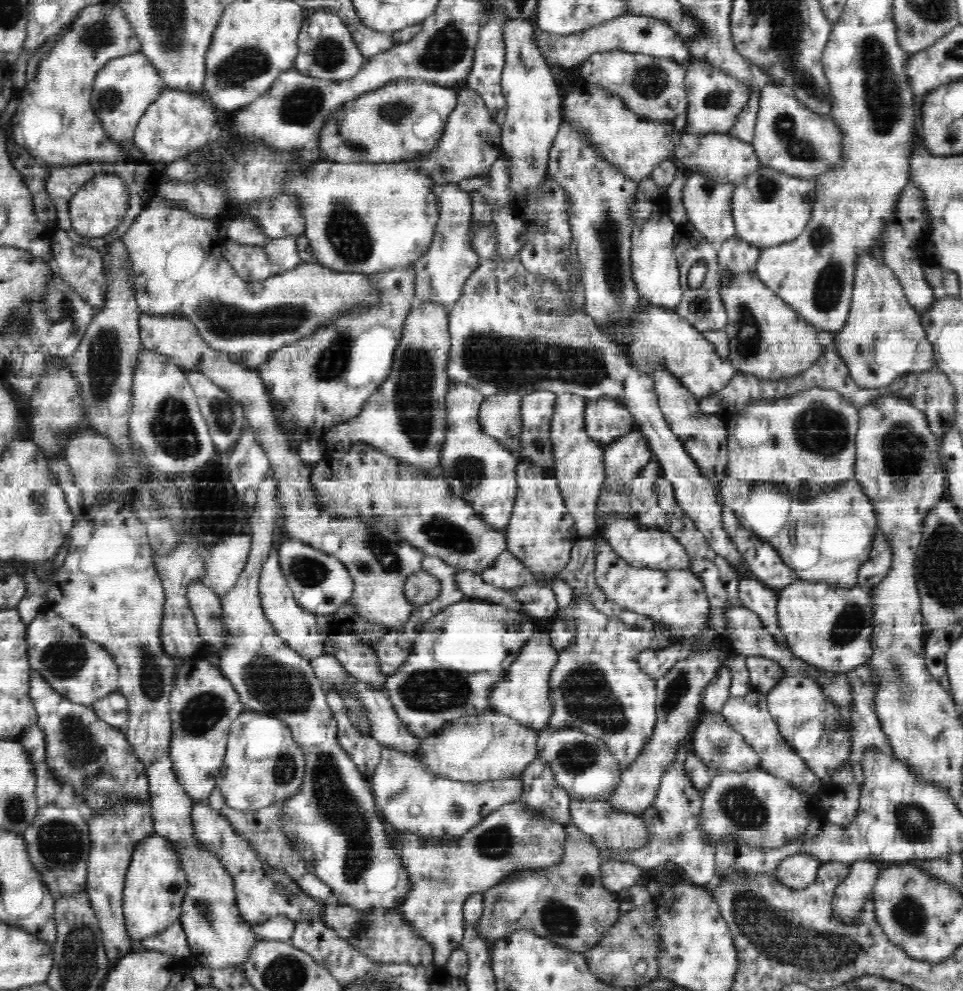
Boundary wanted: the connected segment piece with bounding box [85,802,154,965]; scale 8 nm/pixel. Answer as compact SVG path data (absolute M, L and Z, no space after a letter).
M128 802L126 806L116 806L112 810L102 812L102 815L91 815L87 820L90 838L90 852L88 854L88 876L86 892L99 920L101 939L108 959L112 965L126 953L133 952L137 946L128 938L123 914L123 892L128 868L132 861L135 849L144 839L154 833L154 819L151 807L139 802Z

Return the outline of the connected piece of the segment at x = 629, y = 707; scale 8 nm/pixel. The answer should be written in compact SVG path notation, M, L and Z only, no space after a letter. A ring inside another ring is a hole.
M588 593L574 597L561 608L557 617L560 616L572 616L576 635L570 647L557 652L558 660L550 673L554 714L546 727L577 728L595 736L604 742L621 768L628 768L652 740L657 723L657 679L642 671L636 660L637 653L666 648L674 644L674 640L608 617L595 607Z

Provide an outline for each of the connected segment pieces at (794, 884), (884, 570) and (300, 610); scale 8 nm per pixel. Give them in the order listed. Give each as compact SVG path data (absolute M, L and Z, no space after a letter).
M794 854L786 858L773 875L773 878L782 885L798 889L816 881L820 861L806 854Z
M879 530L874 533L870 558L859 568L857 584L874 588L890 574L894 560L894 551L890 539Z
M276 546L261 566L258 577L258 594L263 613L284 643L309 661L322 655L332 634L334 620L330 620L330 616L324 616L323 613L318 617L316 613L308 612L298 603L292 589L288 586L285 574L280 570L280 559L277 558Z

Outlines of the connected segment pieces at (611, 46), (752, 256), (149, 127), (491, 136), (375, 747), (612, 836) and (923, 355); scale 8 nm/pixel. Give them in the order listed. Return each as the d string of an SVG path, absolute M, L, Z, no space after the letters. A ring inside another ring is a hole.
M634 14L620 16L616 19L608 20L607 23L600 24L599 27L592 27L568 36L548 34L534 28L534 34L532 34L531 38L534 39L534 43L540 49L547 64L561 65L567 70L572 66L583 63L595 52L622 50L650 56L671 57L672 60L678 61L684 67L685 62L691 56L687 42L668 23L655 20L654 18L650 18L650 16L638 16Z
M740 236L730 237L721 243L721 249L717 252L719 269L728 269L732 273L746 269L754 271L761 252L758 245L752 245Z
M165 88L140 118L135 130L135 144L150 164L184 159L215 133L216 118L214 106L202 94Z
M457 90L457 105L448 117L443 128L442 139L430 159L412 161L415 168L430 173L435 184L458 183L464 178L487 176L490 167L497 158L501 158L501 127L492 121L490 111L477 92L473 90Z
M327 692L327 703L336 720L338 744L348 753L362 778L369 782L380 760L381 744L375 738L360 734L349 719L344 700L338 694Z
M571 800L570 820L578 831L590 838L598 849L621 849L628 851L639 850L644 847L649 838L649 826L640 818L640 814L613 810L608 802L597 800Z
M878 254L860 256L856 262L854 290L851 302L851 312L847 322L834 332L833 345L836 347L838 357L846 363L852 381L863 388L880 388L892 384L896 378L907 373L936 371L934 345L927 339L923 321L918 311L908 302L903 291L903 286L895 277L894 271L883 263Z

